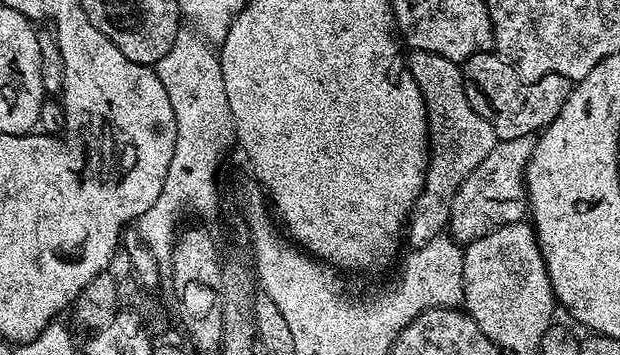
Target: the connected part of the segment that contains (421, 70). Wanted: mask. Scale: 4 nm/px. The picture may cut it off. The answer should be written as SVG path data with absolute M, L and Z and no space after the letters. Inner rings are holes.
M410 51L407 56L407 63L419 90L423 94L425 103L425 113L429 119L429 166L425 169L425 181L421 187L421 192L413 202L413 209L409 211L409 219L403 229L407 237L407 244L410 249L422 248L431 238L440 236L446 231L449 223L449 211L451 210L451 200L453 195L463 186L463 182L491 154L491 150L496 146L498 138L491 122L479 114L467 102L467 94L463 90L463 74L461 64L451 58L443 58L443 54L434 52Z

